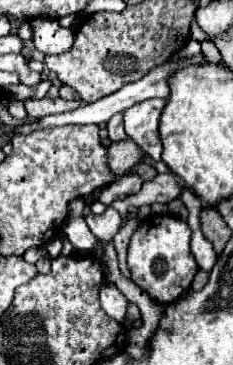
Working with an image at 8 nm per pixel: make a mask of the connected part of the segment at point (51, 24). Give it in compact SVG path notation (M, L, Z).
M36 18L32 20L32 28L34 46L44 54L62 54L74 44L74 32L70 28L62 28L56 20Z

